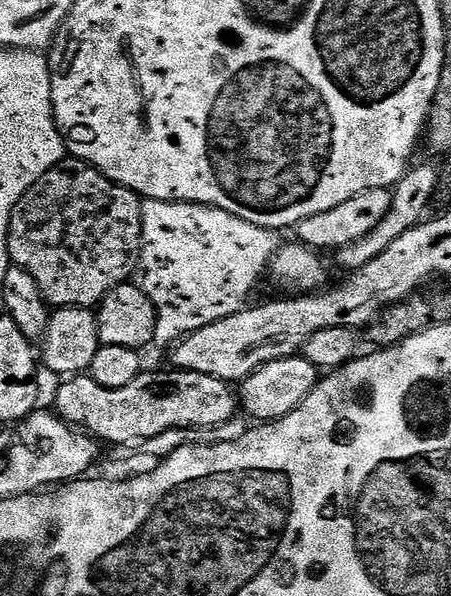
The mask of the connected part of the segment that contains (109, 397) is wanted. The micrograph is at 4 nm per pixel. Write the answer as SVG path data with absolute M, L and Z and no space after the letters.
M155 371L152 375L140 373L129 385L121 389L109 389L105 385L97 385L97 381L91 379L90 374L84 373L68 378L59 387L55 395L53 410L59 418L80 428L88 435L107 445L134 444L142 439L157 437L166 430L179 428L194 429L193 427L208 427L214 429L225 422L229 422L237 415L237 395L232 384L221 381L212 375L197 373L196 371Z

